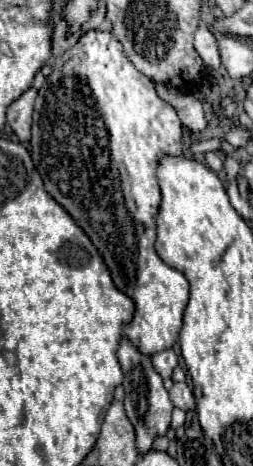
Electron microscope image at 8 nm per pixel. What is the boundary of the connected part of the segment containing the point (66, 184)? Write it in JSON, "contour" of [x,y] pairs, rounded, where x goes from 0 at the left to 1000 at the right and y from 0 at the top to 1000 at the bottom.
{"contour":[[[360,62],[344,71],[328,71],[312,79],[312,88],[257,109],[209,139],[209,157],[186,165],[178,182],[154,191],[154,208],[138,217],[138,238],[130,238],[130,268],[123,268],[123,333],[138,345],[138,358],[154,363],[178,406],[186,414],[233,436],[249,440],[289,466],[296,474],[328,487],[328,496],[352,504],[352,513],[375,521],[375,530],[391,534],[399,552],[415,556],[423,573],[447,586],[447,603],[455,612],[502,629],[526,646],[534,646],[534,680],[510,697],[494,697],[494,723],[565,758],[565,762],[613,762],[636,758],[652,749],[676,749],[692,740],[692,732],[708,727],[708,710],[723,702],[723,667],[739,659],[747,646],[747,607],[731,599],[723,586],[708,586],[700,577],[652,569],[628,547],[605,534],[613,521],[613,448],[628,444],[628,397],[621,397],[621,380],[613,380],[613,363],[621,363],[621,341],[636,333],[715,333],[715,260],[692,242],[692,234],[676,225],[660,225],[621,200],[605,178],[549,157],[526,135],[502,127],[486,97],[455,84],[455,75],[439,67],[391,67],[391,62]]]}

